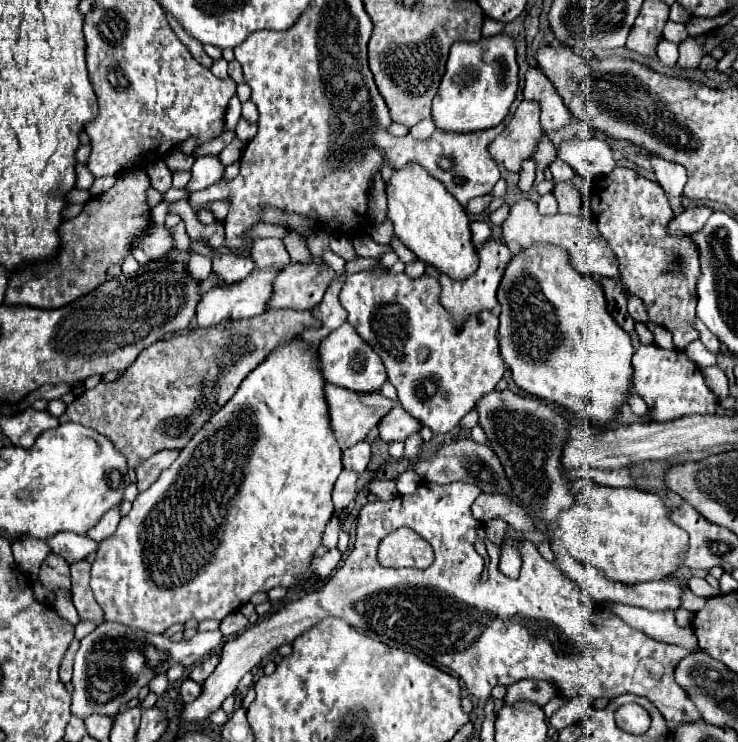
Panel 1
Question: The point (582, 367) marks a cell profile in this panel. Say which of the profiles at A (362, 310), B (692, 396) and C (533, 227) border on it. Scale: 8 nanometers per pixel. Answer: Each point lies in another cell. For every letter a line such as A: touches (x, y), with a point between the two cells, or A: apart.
A: touches (498, 342)
B: touches (633, 370)
C: touches (566, 256)

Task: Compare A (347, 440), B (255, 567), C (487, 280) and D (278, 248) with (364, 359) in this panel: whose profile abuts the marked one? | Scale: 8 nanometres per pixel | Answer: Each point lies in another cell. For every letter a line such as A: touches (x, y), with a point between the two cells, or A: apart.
A: touches (352, 389)
B: touches (321, 366)
C: apart
D: apart

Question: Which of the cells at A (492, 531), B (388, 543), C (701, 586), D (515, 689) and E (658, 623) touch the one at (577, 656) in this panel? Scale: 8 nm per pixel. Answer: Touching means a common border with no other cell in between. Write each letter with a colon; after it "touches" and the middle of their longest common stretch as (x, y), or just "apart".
A: touches (487, 536)
B: touches (406, 566)
C: apart
D: touches (539, 679)
E: touches (641, 630)

